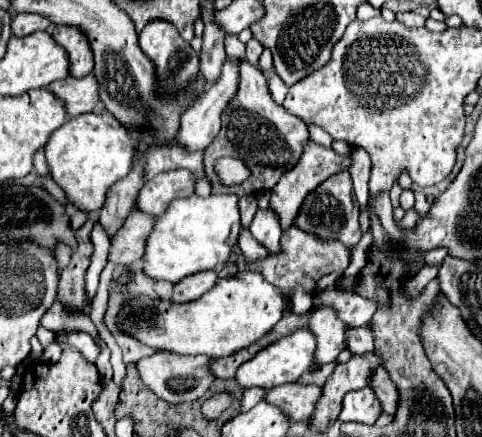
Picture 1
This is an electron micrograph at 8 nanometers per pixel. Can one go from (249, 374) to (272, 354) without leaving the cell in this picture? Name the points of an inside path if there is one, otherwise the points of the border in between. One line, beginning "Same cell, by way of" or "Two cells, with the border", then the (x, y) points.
Same cell, by way of (262, 367)

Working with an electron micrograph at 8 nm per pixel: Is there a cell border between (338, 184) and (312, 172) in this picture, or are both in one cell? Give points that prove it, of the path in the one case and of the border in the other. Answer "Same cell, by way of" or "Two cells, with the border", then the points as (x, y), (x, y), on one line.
Two cells, with the border (294, 224), (294, 220), (299, 214), (305, 197), (323, 183), (325, 179), (336, 175), (338, 172), (348, 170)

